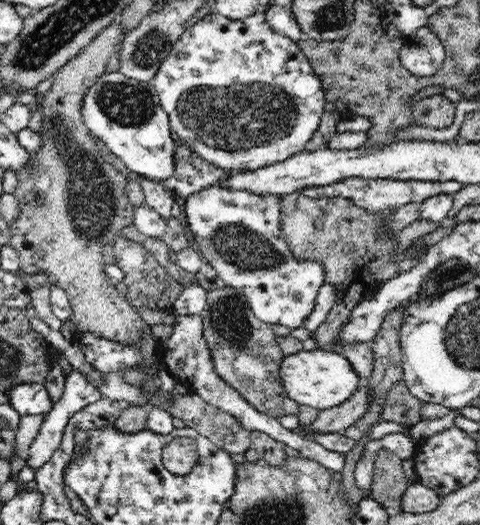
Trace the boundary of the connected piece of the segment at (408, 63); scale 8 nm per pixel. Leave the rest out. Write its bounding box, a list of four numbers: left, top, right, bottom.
[400,26,446,77]

